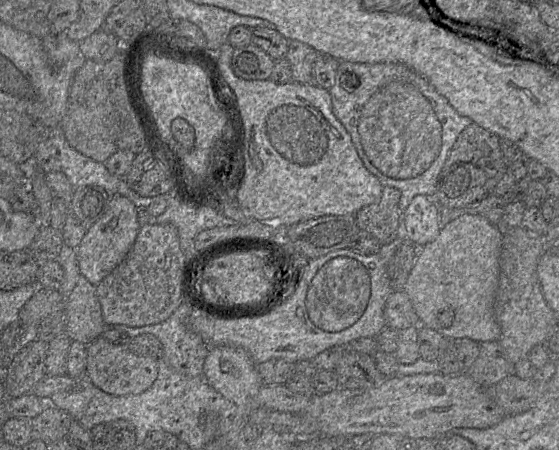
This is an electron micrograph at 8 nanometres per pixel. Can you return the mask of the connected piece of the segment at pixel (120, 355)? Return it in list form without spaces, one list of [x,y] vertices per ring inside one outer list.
[[[102,335],[87,346],[85,374],[101,391],[115,396],[138,395],[148,390],[158,375],[157,359],[138,356],[126,345],[114,344]]]

